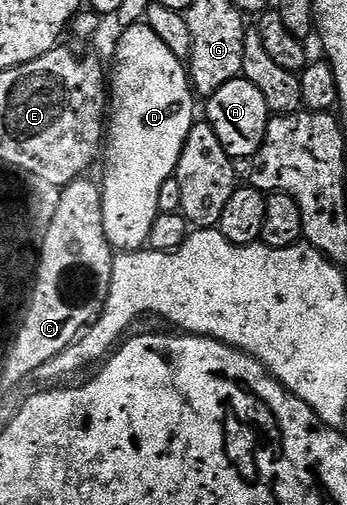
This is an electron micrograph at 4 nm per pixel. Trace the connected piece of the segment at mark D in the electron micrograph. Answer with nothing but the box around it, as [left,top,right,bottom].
[98,23,198,253]

